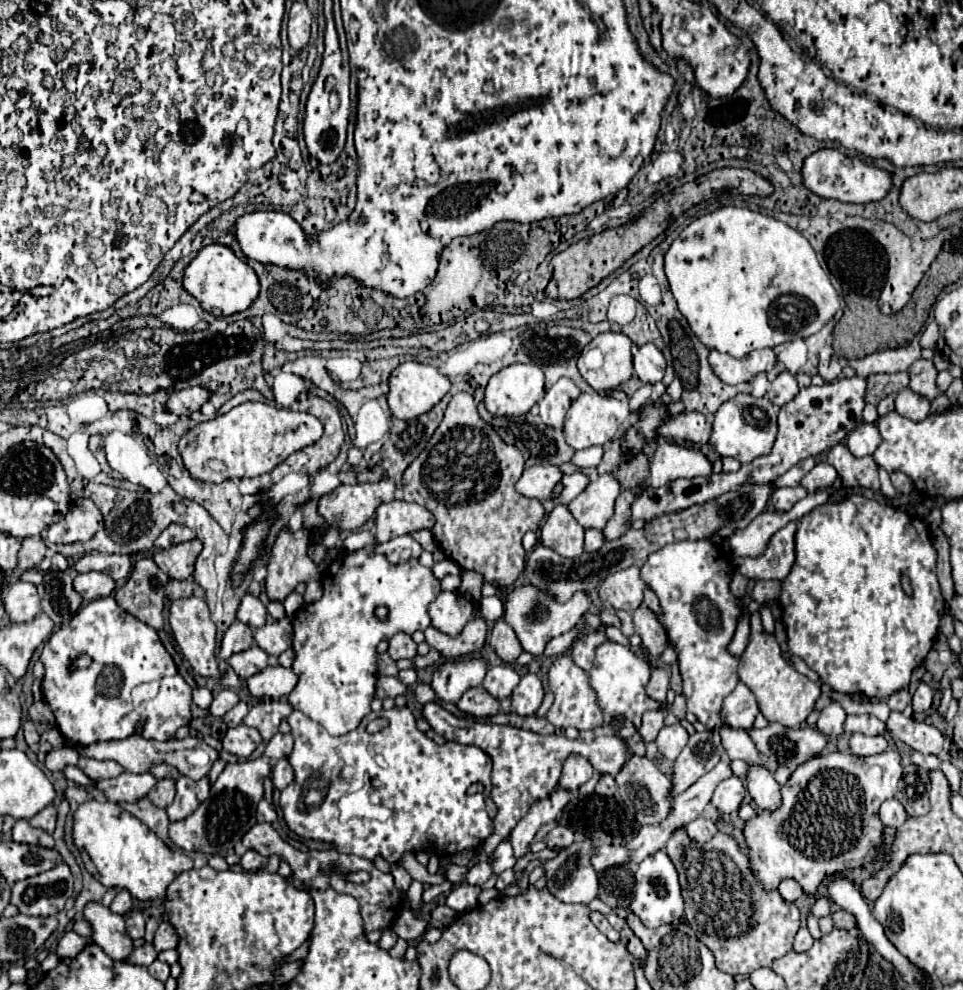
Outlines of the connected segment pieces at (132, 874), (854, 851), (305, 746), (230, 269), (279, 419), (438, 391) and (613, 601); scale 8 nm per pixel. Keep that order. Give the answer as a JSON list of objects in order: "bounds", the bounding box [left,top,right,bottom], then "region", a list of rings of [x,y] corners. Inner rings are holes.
[{"bounds":[73,800,193,902],"region":[[[89,800],[81,804],[75,812],[73,838],[90,874],[107,888],[129,890],[129,894],[139,902],[165,900],[165,890],[177,874],[193,868],[193,860],[187,854],[167,846],[141,820],[119,808],[119,804],[107,800]]]},{"bounds":[743,748,903,894],"region":[[[891,748],[885,750],[885,752],[881,752],[881,754],[865,756],[865,758],[857,758],[857,756],[849,754],[849,752],[831,752],[831,754],[827,754],[827,756],[813,758],[813,760],[809,760],[809,764],[803,764],[801,768],[797,768],[797,770],[791,774],[789,782],[781,788],[781,796],[783,796],[781,808],[779,808],[777,812],[773,812],[773,814],[771,814],[771,812],[761,812],[761,814],[757,814],[755,818],[747,820],[745,830],[743,830],[745,842],[747,842],[749,850],[751,850],[749,858],[751,858],[753,870],[755,870],[755,874],[757,874],[757,878],[761,880],[761,884],[763,884],[765,888],[773,890],[773,888],[777,888],[777,884],[779,884],[781,880],[785,880],[785,878],[795,878],[795,880],[803,886],[803,892],[813,894],[813,892],[817,890],[817,886],[819,886],[825,878],[831,878],[831,876],[835,876],[835,874],[845,872],[847,868],[863,866],[865,862],[875,860],[875,846],[881,842],[881,826],[883,826],[881,820],[879,820],[879,806],[881,806],[887,798],[893,798],[893,796],[895,796],[897,784],[899,784],[901,776],[903,776],[903,772],[901,772],[901,764],[899,764],[899,752],[897,752],[897,750],[891,750]],[[855,784],[859,784],[859,788],[861,788],[861,802],[863,802],[863,806],[855,806]]]},{"bounds":[279,706,493,864],"region":[[[393,706],[391,710],[369,712],[353,732],[347,732],[343,736],[331,736],[331,734],[327,734],[317,722],[309,720],[299,710],[293,710],[289,714],[287,722],[291,726],[291,736],[295,740],[293,752],[289,754],[289,764],[295,770],[295,780],[281,792],[281,802],[279,804],[281,804],[281,810],[283,810],[287,826],[297,836],[309,838],[309,840],[319,840],[319,842],[329,842],[339,854],[357,854],[357,856],[367,858],[367,860],[375,860],[377,856],[381,856],[389,864],[399,864],[399,860],[403,858],[405,852],[419,852],[419,850],[425,850],[429,846],[429,850],[433,850],[437,856],[453,856],[453,854],[459,854],[459,852],[463,852],[467,848],[475,848],[475,846],[483,844],[485,838],[489,838],[493,834],[493,820],[487,816],[487,810],[485,810],[485,798],[489,798],[489,792],[491,792],[491,760],[489,760],[489,754],[483,752],[477,746],[465,746],[465,744],[459,744],[459,742],[445,742],[443,746],[435,744],[433,740],[429,740],[425,736],[425,732],[417,730],[415,716],[413,716],[413,712],[409,708],[397,708],[397,706]],[[375,718],[389,720],[389,726],[385,726],[377,734],[367,734],[367,730],[365,730],[367,720],[375,720]],[[477,782],[483,784],[481,794],[469,794],[469,788],[473,784],[477,784]]]},{"bounds":[183,244,259,316],"region":[[[209,244],[191,260],[191,264],[185,268],[183,276],[183,288],[195,296],[201,304],[201,308],[213,316],[231,316],[237,312],[243,312],[251,306],[251,302],[259,294],[259,280],[257,274],[249,264],[245,264],[241,258],[233,254],[231,248]]]},{"bounds":[179,402,323,484],"region":[[[245,402],[229,410],[227,414],[221,414],[209,422],[201,422],[195,428],[191,428],[181,440],[179,440],[179,454],[183,458],[183,464],[191,478],[221,484],[229,478],[253,478],[265,472],[271,472],[277,464],[281,464],[287,456],[293,452],[315,444],[323,436],[323,424],[307,412],[293,412],[287,408],[275,408],[261,402]]]},{"bounds":[387,362,451,420],"region":[[[403,362],[399,364],[391,376],[389,376],[389,394],[387,402],[391,408],[391,414],[399,420],[411,420],[425,412],[429,412],[451,388],[451,382],[447,376],[443,376],[435,366],[419,364],[419,362]]]},{"bounds":[599,566,643,612],"region":[[[631,566],[607,576],[599,586],[599,598],[617,610],[631,612],[643,602],[643,588],[639,568]]]}]

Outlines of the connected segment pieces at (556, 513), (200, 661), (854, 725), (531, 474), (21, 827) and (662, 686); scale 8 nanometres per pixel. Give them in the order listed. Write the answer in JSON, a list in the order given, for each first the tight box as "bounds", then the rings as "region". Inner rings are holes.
[{"bounds":[541,504,583,558],"region":[[[557,504],[541,528],[541,544],[561,556],[577,558],[583,552],[583,528],[571,516],[567,506]]]},{"bounds":[169,598,221,680],"region":[[[179,598],[179,600],[175,600],[171,604],[171,610],[169,610],[169,624],[173,630],[173,638],[177,640],[183,656],[193,666],[193,670],[203,678],[219,680],[221,670],[219,670],[217,658],[215,658],[215,646],[217,646],[215,644],[215,624],[211,620],[211,612],[209,612],[205,598]]]},{"bounds":[843,714,885,736],"region":[[[857,714],[857,716],[847,716],[843,728],[845,728],[847,734],[859,732],[859,734],[865,734],[865,736],[877,736],[885,730],[885,724],[871,714]]]},{"bounds":[515,466,563,498],"region":[[[531,466],[525,468],[515,488],[519,494],[529,498],[547,498],[553,490],[553,484],[557,484],[561,478],[563,474],[557,466]]]},{"bounds":[11,820,53,848],"region":[[[17,820],[13,830],[11,830],[13,840],[17,842],[27,842],[27,844],[41,844],[45,848],[53,848],[53,836],[47,834],[41,828],[31,826],[27,820]]]},{"bounds":[647,668,669,700],"region":[[[653,668],[651,672],[651,680],[647,684],[647,692],[649,696],[653,696],[655,700],[665,700],[665,694],[669,690],[669,670],[667,668]]]}]

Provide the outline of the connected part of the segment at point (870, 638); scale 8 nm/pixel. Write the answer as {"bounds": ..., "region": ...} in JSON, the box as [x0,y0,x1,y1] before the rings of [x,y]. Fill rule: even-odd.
{"bounds":[779,494,945,700],"region":[[[849,494],[843,500],[837,502],[827,502],[813,512],[805,514],[799,520],[799,528],[795,534],[795,564],[789,572],[789,576],[783,580],[783,590],[779,596],[781,608],[783,608],[783,624],[787,630],[787,642],[789,650],[793,656],[799,656],[813,672],[819,674],[823,684],[831,686],[835,692],[843,694],[863,694],[869,700],[887,700],[893,692],[903,690],[909,686],[909,678],[913,668],[917,668],[927,652],[933,646],[933,638],[939,628],[939,620],[945,612],[945,604],[941,598],[937,574],[935,574],[935,562],[937,562],[937,552],[931,544],[925,544],[923,536],[927,536],[921,528],[917,528],[917,520],[913,516],[907,516],[907,512],[901,512],[889,504],[881,504],[877,500],[869,500],[861,494]],[[901,576],[907,576],[913,586],[913,598],[909,598],[903,588],[901,588]]]}

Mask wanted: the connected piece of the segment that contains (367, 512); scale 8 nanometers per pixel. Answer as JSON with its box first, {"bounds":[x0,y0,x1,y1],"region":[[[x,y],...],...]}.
{"bounds":[319,478,395,530],"region":[[[383,478],[375,484],[341,484],[331,494],[325,494],[319,500],[319,514],[327,524],[357,530],[363,526],[377,510],[379,504],[395,500],[395,482]]]}

